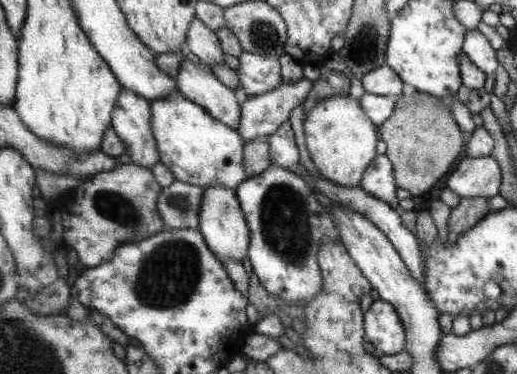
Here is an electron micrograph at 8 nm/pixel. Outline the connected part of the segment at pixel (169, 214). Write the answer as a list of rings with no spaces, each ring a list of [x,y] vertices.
[[[174,180],[158,197],[158,213],[165,228],[199,229],[203,189]]]

